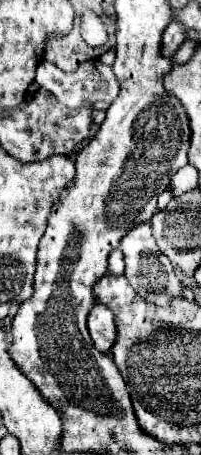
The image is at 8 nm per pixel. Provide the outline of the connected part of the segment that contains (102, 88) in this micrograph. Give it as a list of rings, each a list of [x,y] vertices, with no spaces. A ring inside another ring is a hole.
[[[87,59],[79,65],[79,69],[75,69],[73,73],[65,73],[61,69],[57,69],[55,65],[43,61],[39,65],[39,71],[37,71],[37,77],[35,77],[35,83],[47,91],[51,91],[61,103],[65,103],[67,107],[79,107],[81,103],[89,101],[89,103],[95,103],[95,101],[105,101],[105,103],[113,103],[115,97],[119,95],[121,91],[121,85],[113,73],[113,69],[109,65],[105,65],[103,61],[99,59]]]

